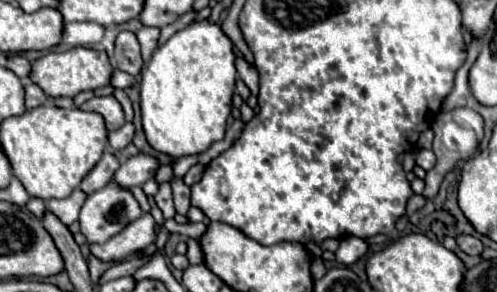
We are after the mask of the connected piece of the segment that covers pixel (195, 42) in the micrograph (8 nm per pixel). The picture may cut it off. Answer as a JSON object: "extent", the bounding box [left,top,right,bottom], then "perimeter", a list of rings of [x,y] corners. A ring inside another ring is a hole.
{"extent":[140,21,236,159],"perimeter":[[[202,21],[202,23],[194,23],[194,25],[188,25],[180,31],[176,31],[162,47],[158,47],[150,59],[150,63],[146,65],[144,73],[142,73],[142,81],[140,81],[140,113],[142,113],[142,127],[144,127],[144,133],[146,133],[146,141],[160,153],[166,153],[168,157],[172,159],[180,159],[180,157],[186,157],[186,155],[200,155],[200,153],[206,153],[212,143],[216,141],[222,141],[224,139],[224,133],[226,133],[226,119],[232,111],[232,93],[234,93],[234,81],[236,81],[236,69],[234,69],[234,53],[232,53],[232,41],[220,31],[218,25],[210,25],[208,21]]]}

